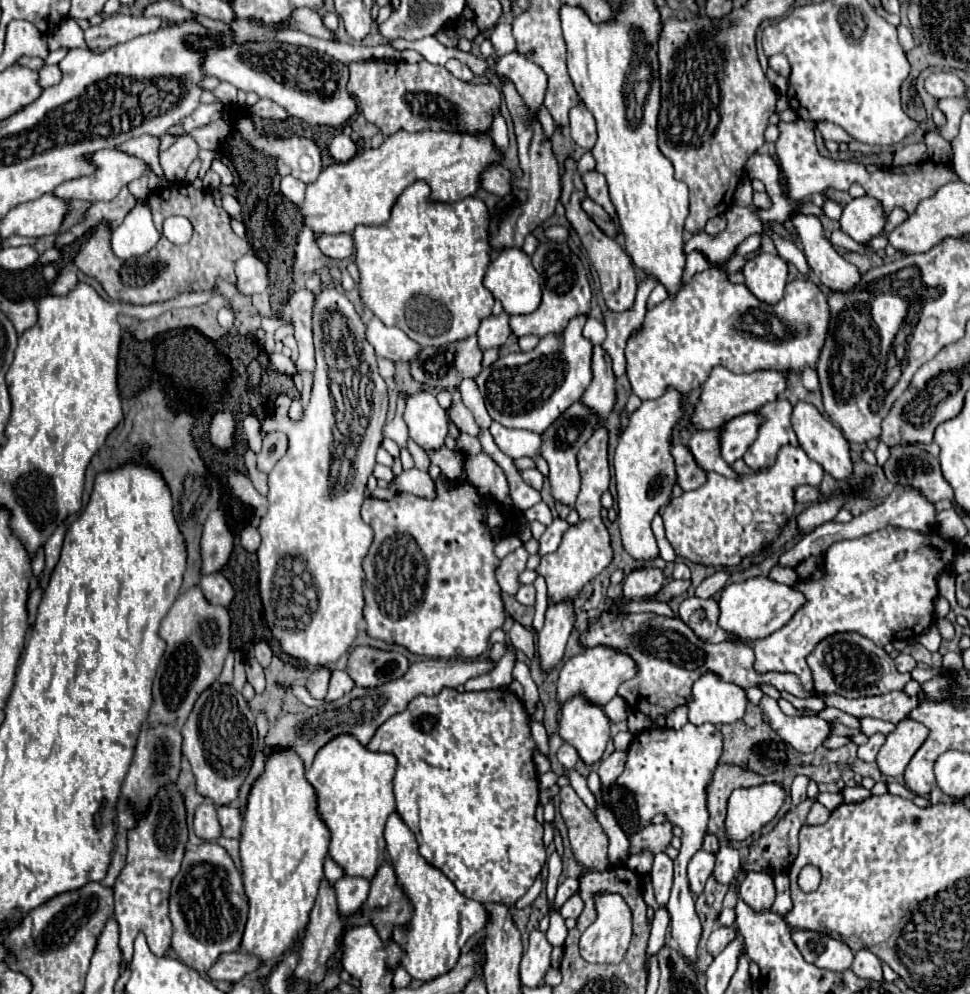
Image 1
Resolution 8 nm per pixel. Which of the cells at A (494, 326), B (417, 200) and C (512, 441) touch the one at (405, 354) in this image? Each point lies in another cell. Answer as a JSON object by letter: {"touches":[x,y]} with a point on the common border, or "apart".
{"A":"apart","B":{"touches":[398,328]},"C":"apart"}

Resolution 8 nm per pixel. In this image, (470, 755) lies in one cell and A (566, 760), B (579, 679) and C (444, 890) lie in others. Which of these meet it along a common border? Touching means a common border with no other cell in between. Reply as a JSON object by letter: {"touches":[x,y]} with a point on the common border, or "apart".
{"A":"apart","B":"apart","C":{"touches":[433,865]}}

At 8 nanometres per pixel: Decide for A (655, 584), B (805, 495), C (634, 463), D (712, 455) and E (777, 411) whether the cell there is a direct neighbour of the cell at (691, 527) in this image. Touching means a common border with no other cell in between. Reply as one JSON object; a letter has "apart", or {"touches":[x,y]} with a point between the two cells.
{"A":"apart","B":{"touches":[802,485]},"C":{"touches":[665,504]},"D":{"touches":[723,475]},"E":{"touches":[777,454]}}

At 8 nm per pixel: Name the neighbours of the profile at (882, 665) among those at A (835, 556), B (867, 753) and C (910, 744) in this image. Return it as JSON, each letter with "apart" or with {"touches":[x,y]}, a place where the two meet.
{"A":{"touches":[828,637]},"B":"apart","C":"apart"}

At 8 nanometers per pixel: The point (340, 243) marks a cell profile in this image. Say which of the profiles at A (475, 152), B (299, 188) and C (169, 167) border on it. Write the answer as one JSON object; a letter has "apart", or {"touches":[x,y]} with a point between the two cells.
{"A":{"touches":[334,233]},"B":"apart","C":"apart"}

